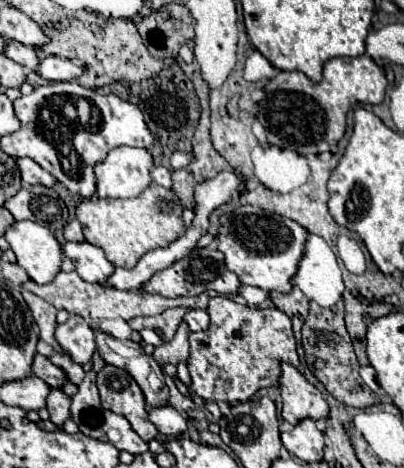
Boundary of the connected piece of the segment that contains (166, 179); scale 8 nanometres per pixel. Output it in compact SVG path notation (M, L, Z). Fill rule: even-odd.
M153 166L151 170L151 178L153 182L165 186L165 188L171 188L171 176L169 176L169 170L163 168L163 166Z

